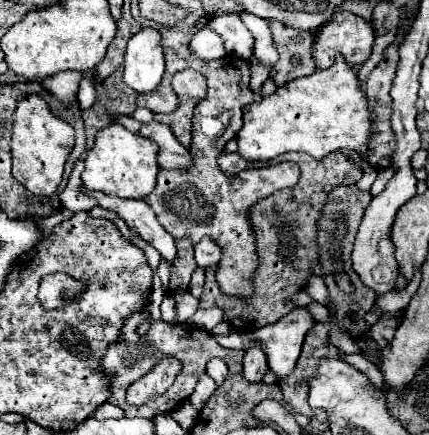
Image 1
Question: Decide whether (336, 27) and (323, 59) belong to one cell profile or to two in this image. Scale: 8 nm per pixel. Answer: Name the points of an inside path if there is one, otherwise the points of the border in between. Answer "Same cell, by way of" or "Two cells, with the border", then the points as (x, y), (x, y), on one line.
Same cell, by way of (322, 56)

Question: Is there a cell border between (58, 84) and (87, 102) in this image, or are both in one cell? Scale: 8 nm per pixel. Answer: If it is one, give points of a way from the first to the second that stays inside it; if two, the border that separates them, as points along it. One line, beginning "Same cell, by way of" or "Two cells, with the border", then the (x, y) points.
Two cells, with the border (76, 99), (77, 92), (79, 91), (80, 81), (82, 80), (82, 77), (85, 77), (85, 74)

